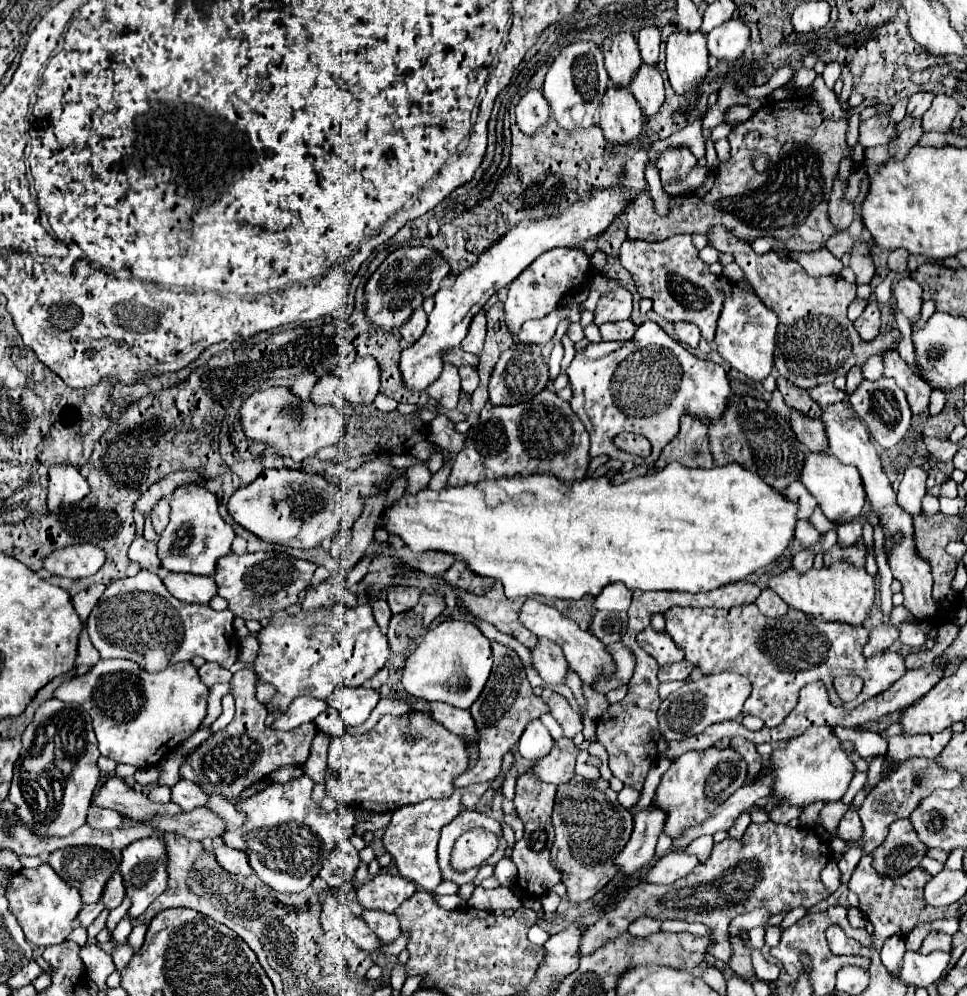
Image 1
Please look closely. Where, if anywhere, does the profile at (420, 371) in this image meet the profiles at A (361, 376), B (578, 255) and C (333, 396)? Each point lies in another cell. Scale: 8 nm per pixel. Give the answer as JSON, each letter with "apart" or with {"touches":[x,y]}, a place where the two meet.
{"A":"apart","B":{"touches":[540,255]},"C":"apart"}

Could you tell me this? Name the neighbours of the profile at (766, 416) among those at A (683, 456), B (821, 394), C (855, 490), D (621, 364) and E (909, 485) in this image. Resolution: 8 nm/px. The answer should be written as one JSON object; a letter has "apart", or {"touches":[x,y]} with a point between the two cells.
{"A":{"touches":[708,444]},"B":"apart","C":{"touches":[803,466]},"D":{"touches":[724,415]},"E":"apart"}

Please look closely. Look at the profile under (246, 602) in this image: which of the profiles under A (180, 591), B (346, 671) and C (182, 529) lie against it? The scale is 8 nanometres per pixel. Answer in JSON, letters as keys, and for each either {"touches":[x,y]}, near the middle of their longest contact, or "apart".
{"A":{"touches":[216,584]},"B":{"touches":[276,611]},"C":{"touches":[218,561]}}

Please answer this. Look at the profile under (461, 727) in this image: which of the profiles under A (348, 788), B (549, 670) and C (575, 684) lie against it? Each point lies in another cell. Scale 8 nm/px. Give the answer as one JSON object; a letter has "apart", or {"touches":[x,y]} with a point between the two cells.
{"A":{"touches":[445,726]},"B":"apart","C":"apart"}

